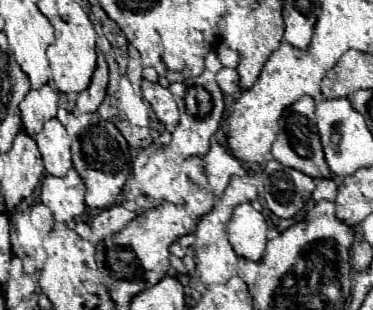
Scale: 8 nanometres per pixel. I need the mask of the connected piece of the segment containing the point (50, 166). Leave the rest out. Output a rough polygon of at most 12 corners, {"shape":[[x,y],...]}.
{"shape":[[58,120],[46,122],[34,140],[46,174],[72,168],[72,138]]}

